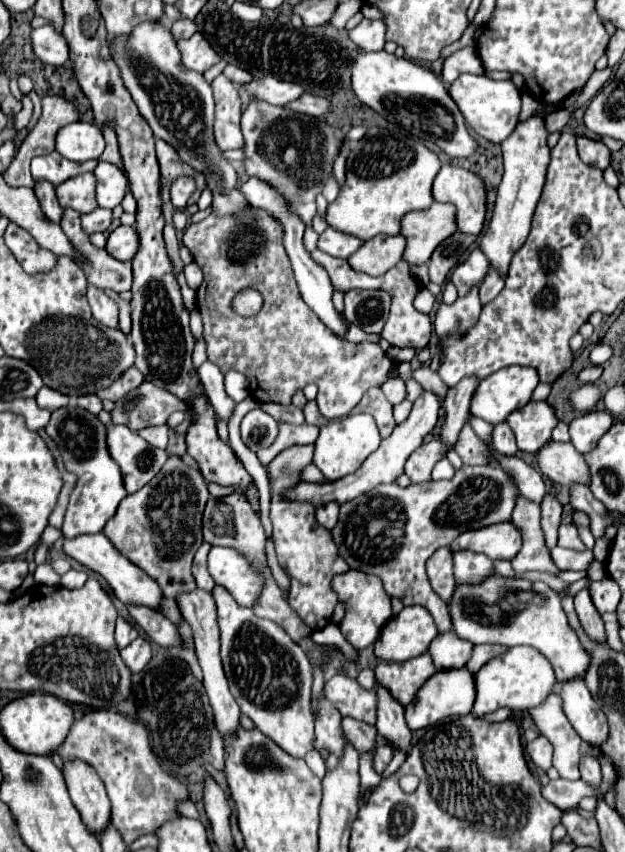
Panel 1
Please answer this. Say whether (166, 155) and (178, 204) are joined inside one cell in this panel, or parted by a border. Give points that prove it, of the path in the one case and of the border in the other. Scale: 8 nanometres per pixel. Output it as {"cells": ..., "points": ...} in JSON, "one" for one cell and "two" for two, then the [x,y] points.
{"cells":"two","points":[[170,184],[177,180],[177,178],[182,177],[192,178],[195,181],[195,191],[191,194],[188,205]]}

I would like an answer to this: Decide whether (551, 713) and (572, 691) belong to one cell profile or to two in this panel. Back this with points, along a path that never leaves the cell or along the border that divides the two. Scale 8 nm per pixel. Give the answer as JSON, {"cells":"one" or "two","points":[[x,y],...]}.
{"cells":"two","points":[[557,690],[562,698],[562,709],[565,711],[570,725],[573,726],[575,732],[583,740],[584,746]]}

